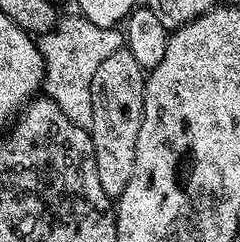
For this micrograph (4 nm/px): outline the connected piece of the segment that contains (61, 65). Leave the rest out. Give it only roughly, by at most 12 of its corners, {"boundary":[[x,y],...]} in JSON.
{"boundary":[[62,18],[40,36],[43,91],[93,126],[91,81],[122,50],[117,27]]}

